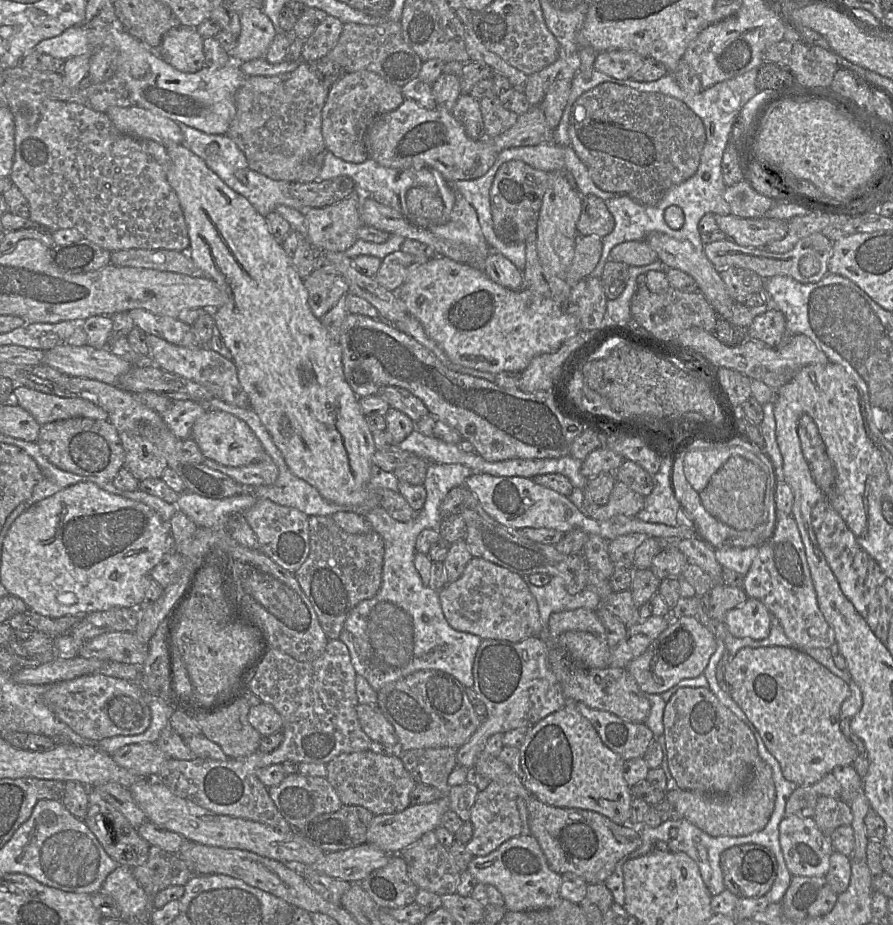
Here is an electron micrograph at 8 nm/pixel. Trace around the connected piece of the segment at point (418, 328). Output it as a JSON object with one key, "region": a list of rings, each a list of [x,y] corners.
{"region":[[[406,315],[400,321],[396,321],[394,323],[394,326],[398,330],[413,337],[417,342],[419,342],[428,350],[433,352],[442,361],[442,363],[445,364],[452,371],[455,371],[461,374],[471,375],[478,378],[483,378],[495,384],[495,381],[494,381],[495,375],[489,372],[484,372],[484,371],[476,370],[473,368],[467,368],[467,367],[452,363],[448,359],[445,352],[440,348],[440,346],[434,340],[428,337],[421,323],[415,317],[411,315]]]}

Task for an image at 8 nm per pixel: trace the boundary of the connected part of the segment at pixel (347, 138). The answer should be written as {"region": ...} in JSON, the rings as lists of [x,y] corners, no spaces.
{"region":[[[360,70],[344,73],[330,86],[322,109],[322,136],[329,150],[336,157],[353,163],[369,159],[365,146],[365,135],[373,120],[397,109],[405,98],[399,87],[372,71]]]}

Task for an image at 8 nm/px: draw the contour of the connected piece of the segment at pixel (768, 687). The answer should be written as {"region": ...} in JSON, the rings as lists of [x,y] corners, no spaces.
{"region":[[[781,646],[742,648],[728,664],[725,680],[729,695],[756,727],[765,746],[779,762],[786,780],[798,786],[812,786],[835,767],[854,762],[857,748],[840,728],[841,706],[850,695],[850,687],[805,651]]]}

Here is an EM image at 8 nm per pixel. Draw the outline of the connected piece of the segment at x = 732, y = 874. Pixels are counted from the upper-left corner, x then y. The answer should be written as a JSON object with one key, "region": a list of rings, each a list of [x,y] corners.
{"region":[[[743,844],[720,856],[724,885],[738,898],[759,898],[768,893],[777,876],[777,860],[767,847]]]}

